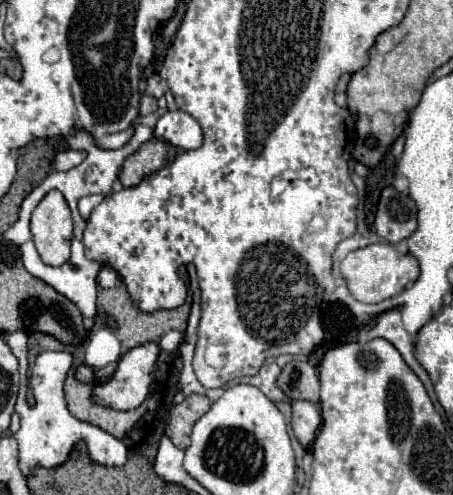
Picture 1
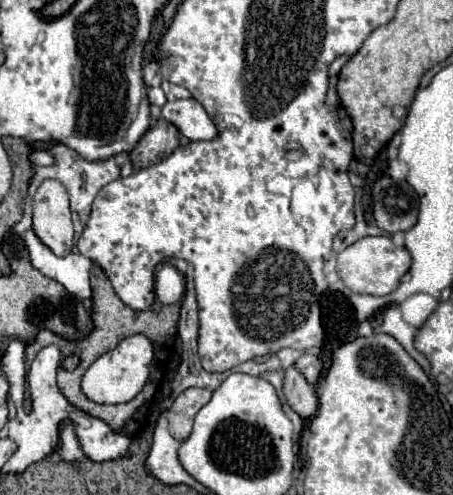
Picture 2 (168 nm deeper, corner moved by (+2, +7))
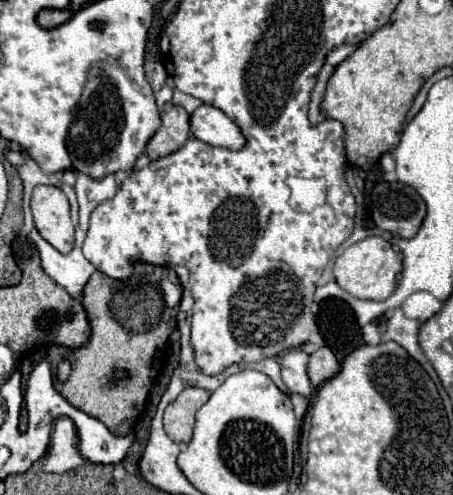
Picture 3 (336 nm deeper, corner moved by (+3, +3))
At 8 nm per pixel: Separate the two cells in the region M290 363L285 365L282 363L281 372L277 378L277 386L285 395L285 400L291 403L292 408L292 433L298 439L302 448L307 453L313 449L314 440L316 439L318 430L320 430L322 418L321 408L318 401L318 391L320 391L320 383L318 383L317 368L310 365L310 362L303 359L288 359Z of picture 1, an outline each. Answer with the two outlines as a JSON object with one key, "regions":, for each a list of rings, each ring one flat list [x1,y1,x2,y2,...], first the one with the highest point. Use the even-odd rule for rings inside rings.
{"regions":[[[288,359,290,363,282,363,281,372,277,378,277,386,289,403,309,401,317,403,320,383,318,383,317,368,303,359]],[[299,401,291,403,292,408,292,433,298,439,302,448,307,453,313,449,314,440,320,430,322,418,321,408,317,403]]]}

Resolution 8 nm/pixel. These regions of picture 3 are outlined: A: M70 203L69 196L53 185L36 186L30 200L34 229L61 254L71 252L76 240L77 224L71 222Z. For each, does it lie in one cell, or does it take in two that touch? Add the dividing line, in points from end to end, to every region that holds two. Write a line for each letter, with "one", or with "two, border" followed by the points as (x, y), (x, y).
A: one

